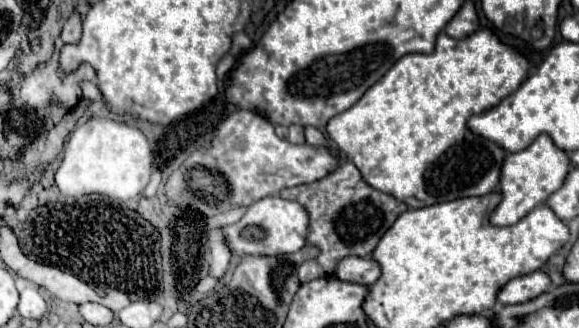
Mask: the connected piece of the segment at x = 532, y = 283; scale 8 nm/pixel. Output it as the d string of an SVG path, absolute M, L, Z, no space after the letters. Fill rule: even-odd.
M532 272L518 278L512 278L506 286L500 288L496 302L498 304L524 304L526 300L534 300L550 286L550 278L544 272Z

